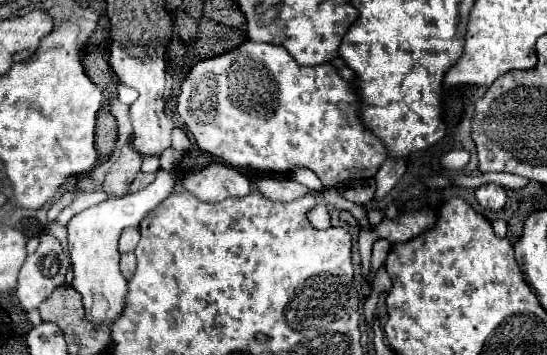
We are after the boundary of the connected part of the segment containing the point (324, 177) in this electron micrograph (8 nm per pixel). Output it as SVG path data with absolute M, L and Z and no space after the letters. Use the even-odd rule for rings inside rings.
M245 42L241 44L235 52L227 52L215 58L207 58L197 62L191 72L185 76L183 86L181 86L181 96L179 96L179 106L177 114L185 120L187 128L195 136L195 142L201 150L209 152L215 158L225 160L231 166L237 168L251 168L251 170L263 170L263 172L289 172L293 168L309 168L313 170L323 186L337 186L337 184L349 184L349 180L367 180L373 178L379 170L379 166L387 158L387 148L377 140L359 120L357 116L357 96L353 92L353 84L345 82L337 70L331 64L319 64L319 66L299 66L289 54L285 54L285 48L275 46L275 44L261 44L261 42Z

